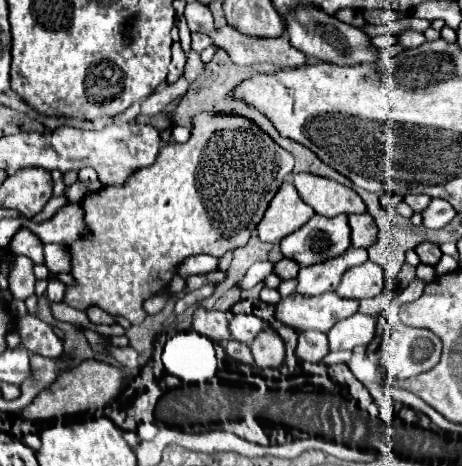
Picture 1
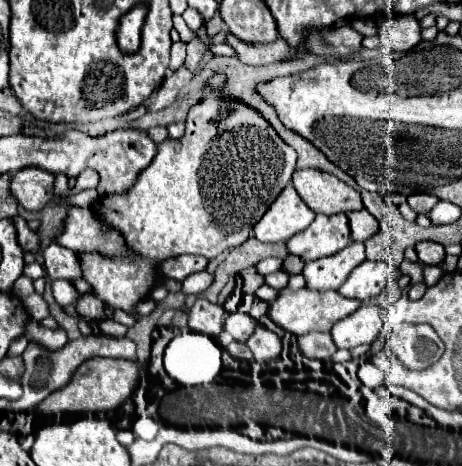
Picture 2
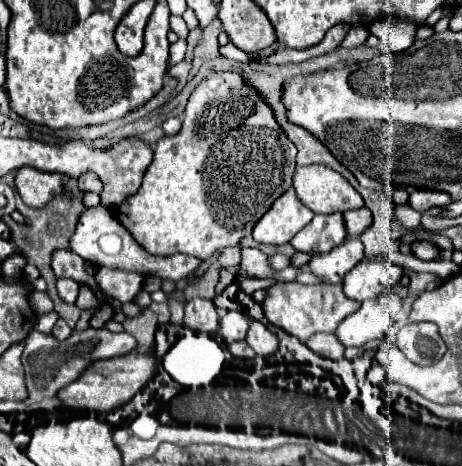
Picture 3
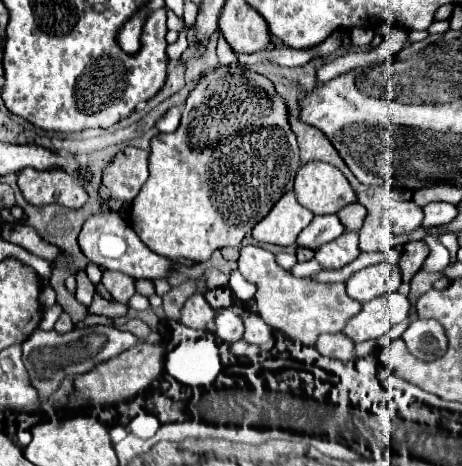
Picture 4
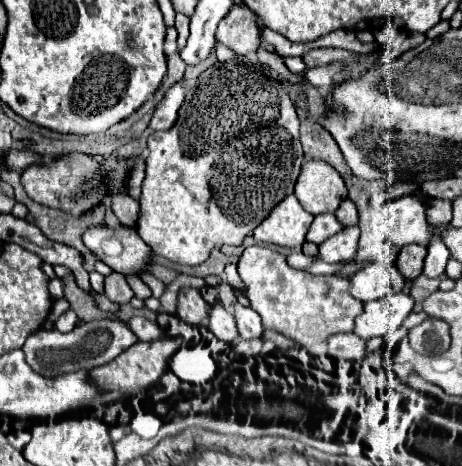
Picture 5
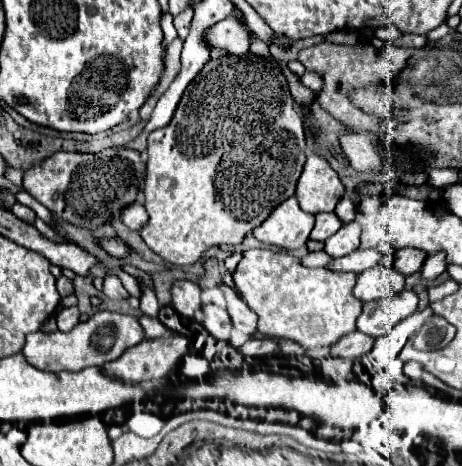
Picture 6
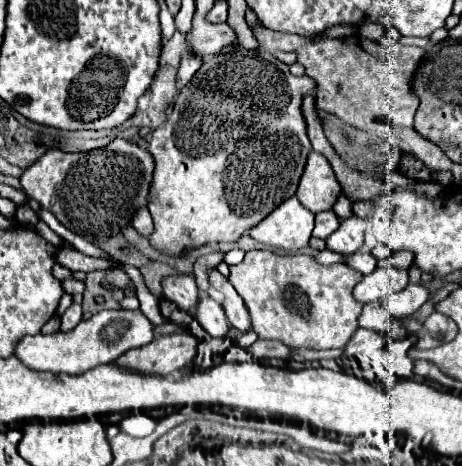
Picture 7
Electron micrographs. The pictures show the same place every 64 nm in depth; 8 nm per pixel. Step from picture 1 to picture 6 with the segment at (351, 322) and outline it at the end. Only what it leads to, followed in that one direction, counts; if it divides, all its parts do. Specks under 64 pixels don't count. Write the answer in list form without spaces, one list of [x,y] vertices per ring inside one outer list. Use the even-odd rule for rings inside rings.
[[[402,290],[400,294],[394,294],[390,298],[368,302],[364,304],[364,310],[356,320],[356,328],[372,338],[386,336],[398,322],[416,312],[416,306],[418,296],[412,290]]]

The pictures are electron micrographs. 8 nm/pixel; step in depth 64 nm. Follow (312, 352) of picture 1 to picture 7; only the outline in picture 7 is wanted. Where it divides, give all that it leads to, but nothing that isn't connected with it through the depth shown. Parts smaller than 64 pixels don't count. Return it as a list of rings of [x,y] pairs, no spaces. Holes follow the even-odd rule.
[[[358,328],[352,338],[348,340],[348,344],[342,348],[344,356],[358,356],[370,348],[380,348],[386,342],[386,334],[378,334],[378,332],[368,332],[364,328]]]

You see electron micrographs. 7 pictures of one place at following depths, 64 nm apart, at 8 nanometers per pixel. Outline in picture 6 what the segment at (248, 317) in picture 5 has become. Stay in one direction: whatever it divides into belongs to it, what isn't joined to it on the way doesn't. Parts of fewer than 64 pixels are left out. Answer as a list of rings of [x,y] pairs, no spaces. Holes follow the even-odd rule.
[[[226,284],[220,286],[224,296],[226,296],[226,308],[230,314],[232,322],[232,332],[230,344],[235,348],[240,348],[244,342],[252,338],[256,334],[256,326],[258,326],[258,316],[248,308],[248,304],[236,296],[236,292],[232,288],[228,288]]]

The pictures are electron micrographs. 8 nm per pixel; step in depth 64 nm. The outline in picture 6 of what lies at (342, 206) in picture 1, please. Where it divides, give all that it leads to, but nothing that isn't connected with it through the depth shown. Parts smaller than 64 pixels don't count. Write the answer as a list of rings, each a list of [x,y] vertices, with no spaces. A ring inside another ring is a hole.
[[[310,154],[296,186],[296,198],[302,210],[310,214],[334,212],[342,196],[344,184],[340,182],[338,174],[324,158]]]

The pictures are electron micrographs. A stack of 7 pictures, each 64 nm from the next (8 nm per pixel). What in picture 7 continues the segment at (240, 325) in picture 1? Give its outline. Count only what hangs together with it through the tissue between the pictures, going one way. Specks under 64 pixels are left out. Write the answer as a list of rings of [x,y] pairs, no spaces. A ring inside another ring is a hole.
[[[202,298],[196,306],[196,320],[200,322],[200,326],[214,338],[226,338],[228,332],[230,332],[230,326],[228,326],[228,318],[226,318],[226,312],[224,308],[214,302],[212,298]]]

